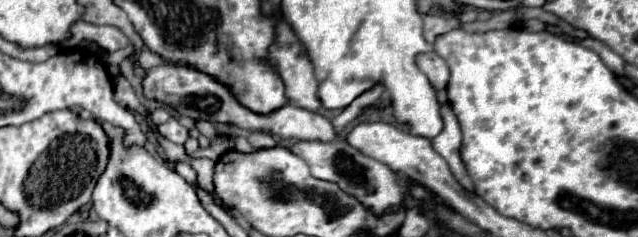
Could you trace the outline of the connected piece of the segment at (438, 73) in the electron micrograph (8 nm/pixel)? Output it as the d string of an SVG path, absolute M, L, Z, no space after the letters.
M431 54L431 58L429 56L417 56L417 66L427 74L427 78L431 80L435 90L443 90L447 86L449 68L439 56L435 56L435 54Z

